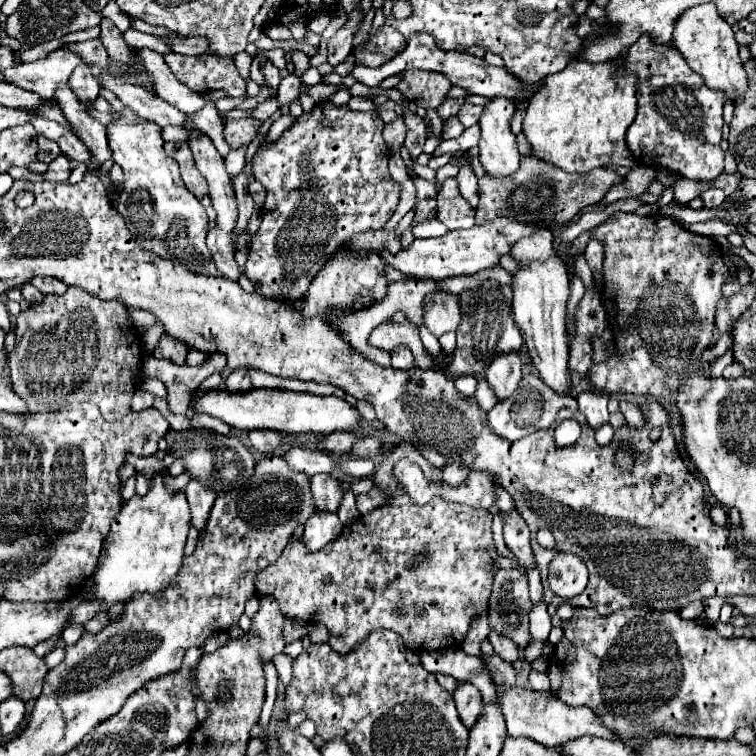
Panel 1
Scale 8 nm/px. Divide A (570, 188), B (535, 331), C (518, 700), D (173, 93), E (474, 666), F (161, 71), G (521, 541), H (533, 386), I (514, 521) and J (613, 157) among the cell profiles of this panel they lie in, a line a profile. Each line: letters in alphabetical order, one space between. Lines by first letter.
A
B
C
D F
E
G I
H
J

